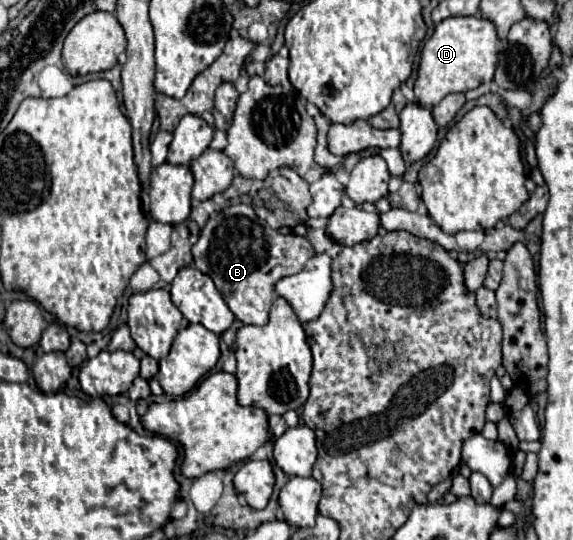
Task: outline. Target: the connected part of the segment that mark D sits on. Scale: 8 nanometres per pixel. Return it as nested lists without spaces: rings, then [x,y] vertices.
[[[449,17],[441,21],[431,39],[423,45],[415,81],[415,101],[427,109],[435,107],[449,93],[467,93],[491,81],[497,65],[497,33],[491,21],[481,17]]]

